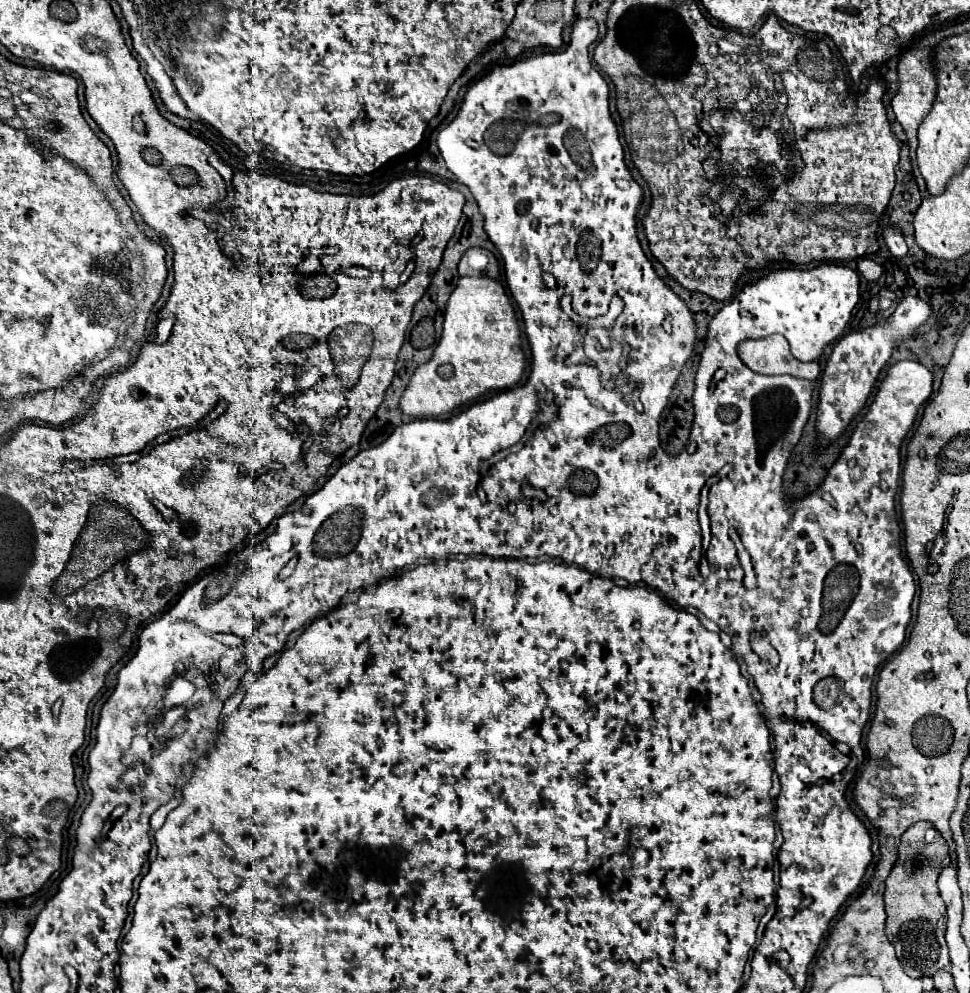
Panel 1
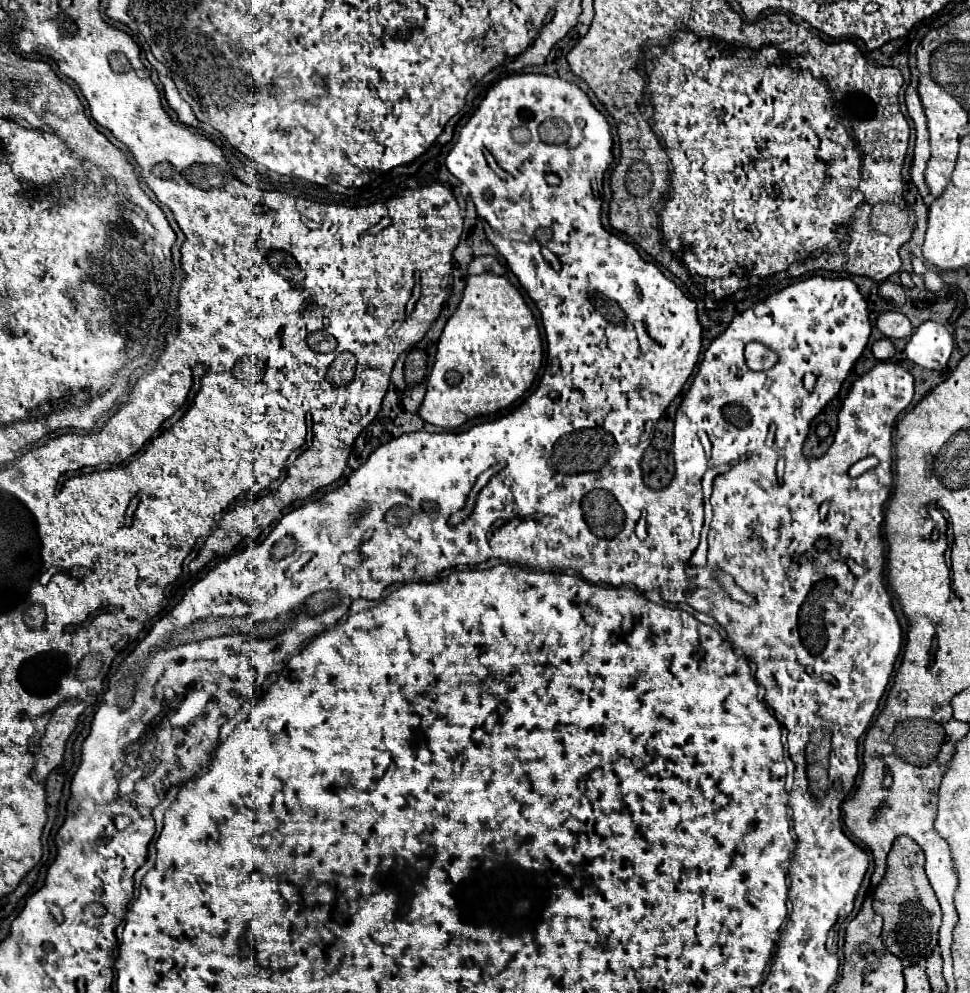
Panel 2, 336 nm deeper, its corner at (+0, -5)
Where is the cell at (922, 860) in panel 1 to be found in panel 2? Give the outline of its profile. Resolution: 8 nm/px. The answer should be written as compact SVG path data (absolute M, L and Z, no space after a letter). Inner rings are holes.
M907 835L895 839L887 855L887 873L873 893L873 909L885 921L883 943L889 953L901 959L903 965L925 963L937 945L937 931L941 925L941 907L935 891L931 889L925 875L925 855L921 847Z

